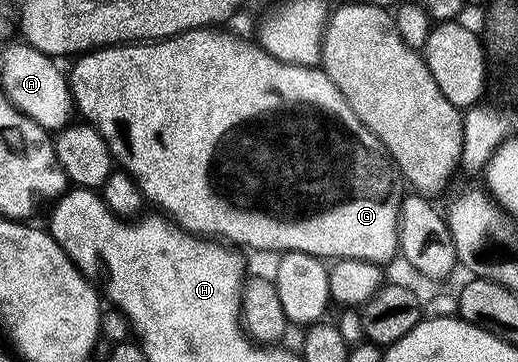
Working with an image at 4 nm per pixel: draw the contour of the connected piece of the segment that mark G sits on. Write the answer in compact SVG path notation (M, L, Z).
M221 27L192 29L174 37L165 37L162 41L106 45L80 54L72 62L73 70L70 68L67 73L76 112L80 116L82 113L85 116L82 118L99 131L109 152L113 154L114 162L133 177L144 200L162 205L166 210L161 209L188 233L208 235L213 239L221 238L238 246L250 245L253 249L307 252L322 259L350 257L386 263L393 256L396 258L399 253L397 224L403 193L402 190L397 190L399 173L393 160L389 158L389 152L385 150L385 144L363 124L355 111L351 111L347 99L343 99L339 87L331 83L324 69L283 63L261 48L260 44L253 42L252 45L233 33L224 33L225 31Z

